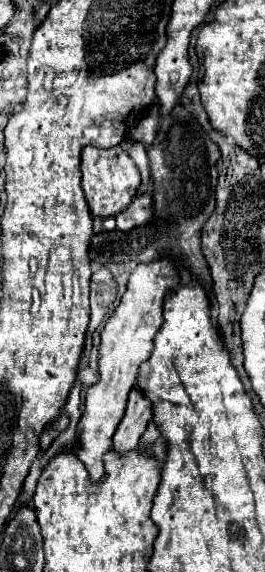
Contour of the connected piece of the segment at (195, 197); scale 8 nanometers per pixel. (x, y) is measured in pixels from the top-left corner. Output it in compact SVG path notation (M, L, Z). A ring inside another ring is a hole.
M175 121L165 139L155 147L149 147L149 165L151 177L155 177L153 201L155 201L155 223L143 229L133 231L105 231L91 239L89 255L97 263L111 261L135 261L135 263L151 263L161 257L163 251L173 251L173 255L183 257L183 263L189 267L193 275L197 275L197 263L207 263L201 253L201 229L209 215L215 209L215 189L217 189L217 161L219 149L209 139L209 135L191 121ZM171 153L173 169L167 167L165 155Z

